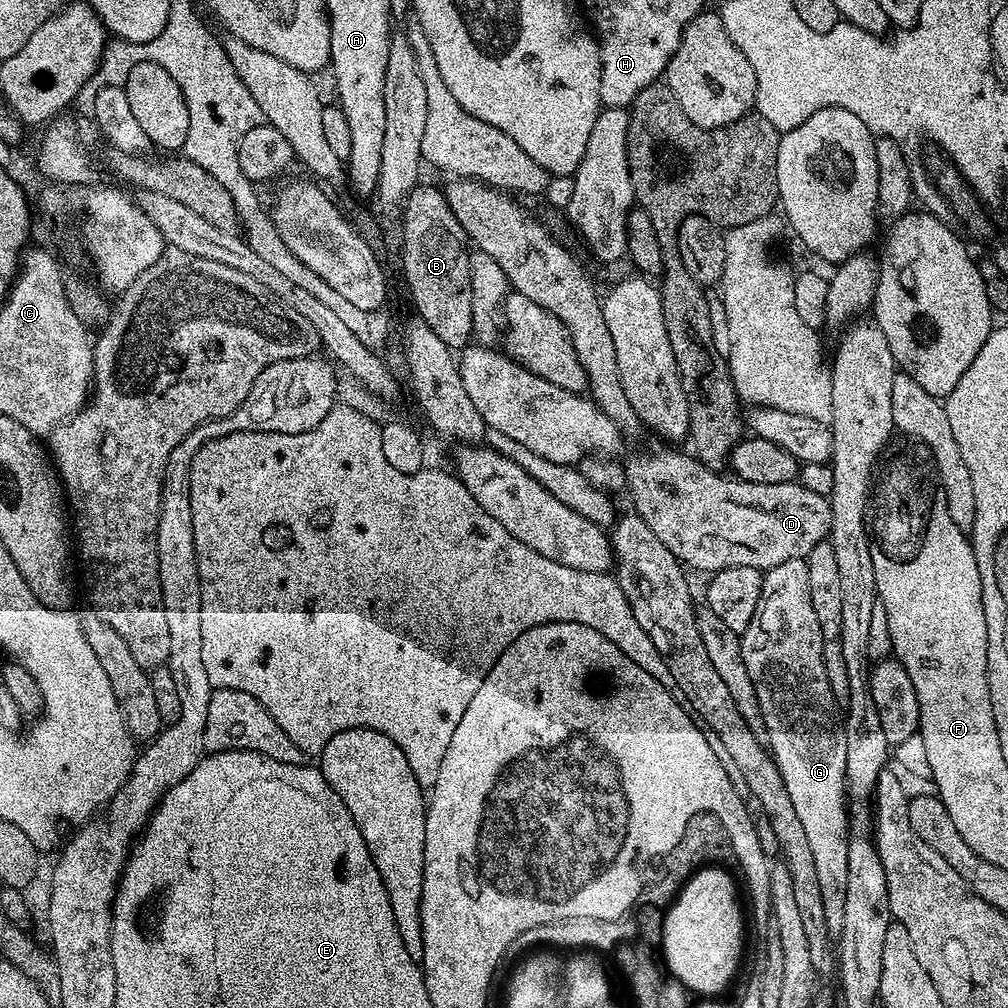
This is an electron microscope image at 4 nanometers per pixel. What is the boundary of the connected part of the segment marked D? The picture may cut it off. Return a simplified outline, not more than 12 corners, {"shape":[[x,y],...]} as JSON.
{"shape":[[695,455],[626,464],[635,515],[689,569],[767,570],[828,540],[829,497]]}

